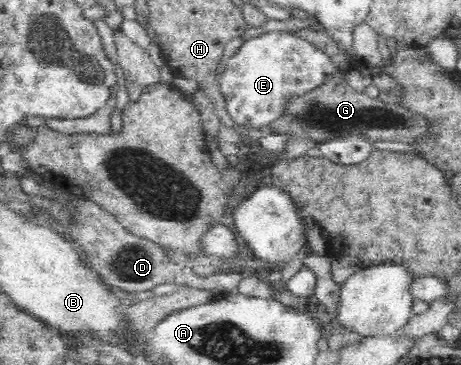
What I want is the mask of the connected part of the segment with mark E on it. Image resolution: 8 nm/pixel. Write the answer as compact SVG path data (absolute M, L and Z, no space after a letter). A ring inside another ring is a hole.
M277 29L243 42L238 52L232 58L228 58L226 68L220 74L219 89L224 100L224 110L232 117L237 128L259 128L267 132L275 120L282 118L292 97L312 92L317 86L322 86L334 73L340 72L340 68L332 62L332 57L301 37L297 31Z

